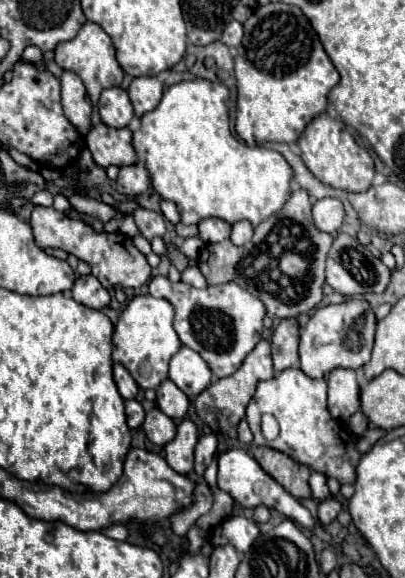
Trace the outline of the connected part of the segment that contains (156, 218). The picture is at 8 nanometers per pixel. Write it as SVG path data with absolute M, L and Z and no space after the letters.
M137 207L133 213L131 213L139 233L145 237L145 239L153 239L153 237L163 237L165 235L165 219L161 213L155 213L155 211L147 211L147 209L141 209Z

